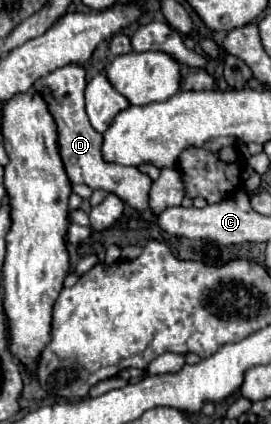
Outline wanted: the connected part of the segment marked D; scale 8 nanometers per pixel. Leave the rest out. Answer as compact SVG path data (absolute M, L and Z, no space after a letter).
M78 65L60 67L50 75L40 77L32 87L46 101L50 115L54 117L54 123L58 127L60 157L64 161L64 169L70 183L86 183L90 189L104 189L108 193L114 193L138 211L148 209L148 193L152 187L152 179L138 167L110 163L104 161L102 157L102 135L90 125L88 115L84 111L84 89L86 89L84 69Z

